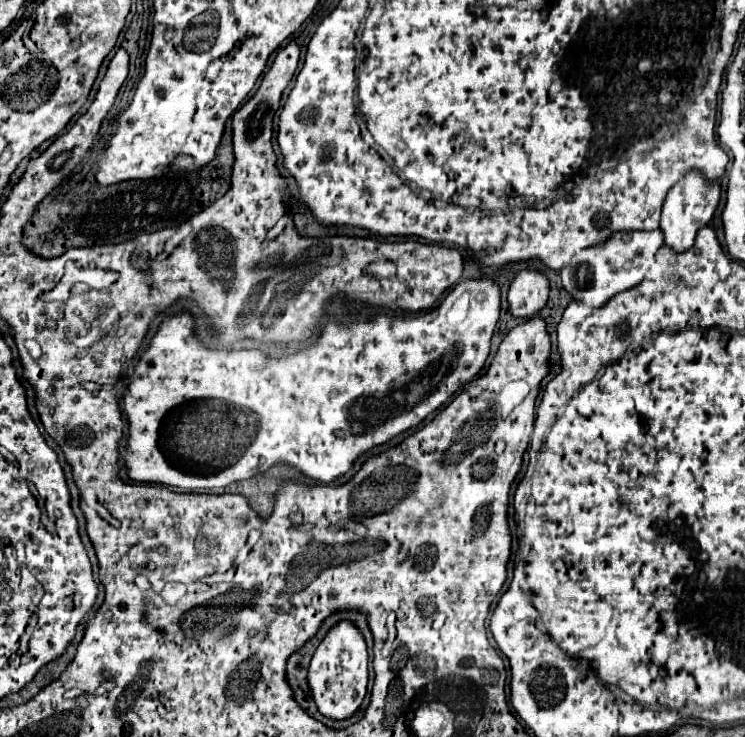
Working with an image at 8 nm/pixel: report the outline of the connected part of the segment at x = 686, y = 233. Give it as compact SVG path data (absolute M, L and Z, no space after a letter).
M690 169L674 187L672 191L668 191L668 197L664 201L662 207L662 221L660 221L660 229L664 233L666 243L676 251L676 253L684 253L694 245L696 233L700 227L704 227L720 201L720 181L708 181L698 169Z

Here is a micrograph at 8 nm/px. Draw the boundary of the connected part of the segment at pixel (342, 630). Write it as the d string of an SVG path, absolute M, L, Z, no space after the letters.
M340 621L330 629L330 633L318 645L310 669L308 669L308 687L310 697L314 699L318 711L334 721L350 719L362 705L368 685L368 651L362 633L350 621Z

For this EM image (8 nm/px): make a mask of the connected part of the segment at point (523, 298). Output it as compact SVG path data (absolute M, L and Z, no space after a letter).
M522 269L510 285L508 303L516 317L536 315L548 301L548 279L536 269Z

